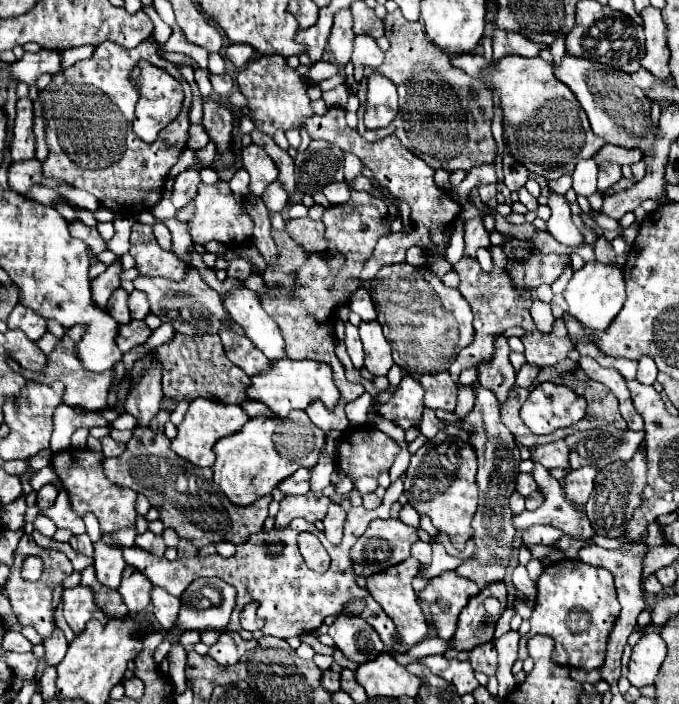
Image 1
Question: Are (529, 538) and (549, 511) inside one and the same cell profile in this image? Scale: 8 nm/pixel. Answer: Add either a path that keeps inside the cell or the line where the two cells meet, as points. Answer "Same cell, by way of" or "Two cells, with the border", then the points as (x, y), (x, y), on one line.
Two cells, with the border (521, 532), (522, 530), (531, 528), (533, 525), (550, 525), (554, 528), (560, 529), (563, 532), (563, 535)

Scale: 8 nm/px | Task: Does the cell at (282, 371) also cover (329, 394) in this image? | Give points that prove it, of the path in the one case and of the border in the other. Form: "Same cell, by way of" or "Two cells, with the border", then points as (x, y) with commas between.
Same cell, by way of (315, 375)

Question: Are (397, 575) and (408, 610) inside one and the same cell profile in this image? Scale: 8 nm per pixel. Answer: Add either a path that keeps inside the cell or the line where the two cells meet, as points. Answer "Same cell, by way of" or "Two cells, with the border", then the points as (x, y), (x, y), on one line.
Same cell, by way of (396, 593)

